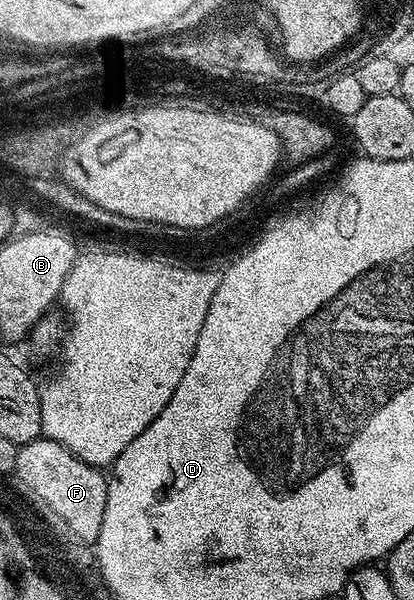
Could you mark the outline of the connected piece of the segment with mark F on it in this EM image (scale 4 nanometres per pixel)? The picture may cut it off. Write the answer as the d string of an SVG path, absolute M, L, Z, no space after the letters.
M42 436L18 449L17 469L29 487L72 522L77 534L93 538L98 526L103 526L103 510L107 508L107 478L98 467L79 460L67 452L63 444Z

